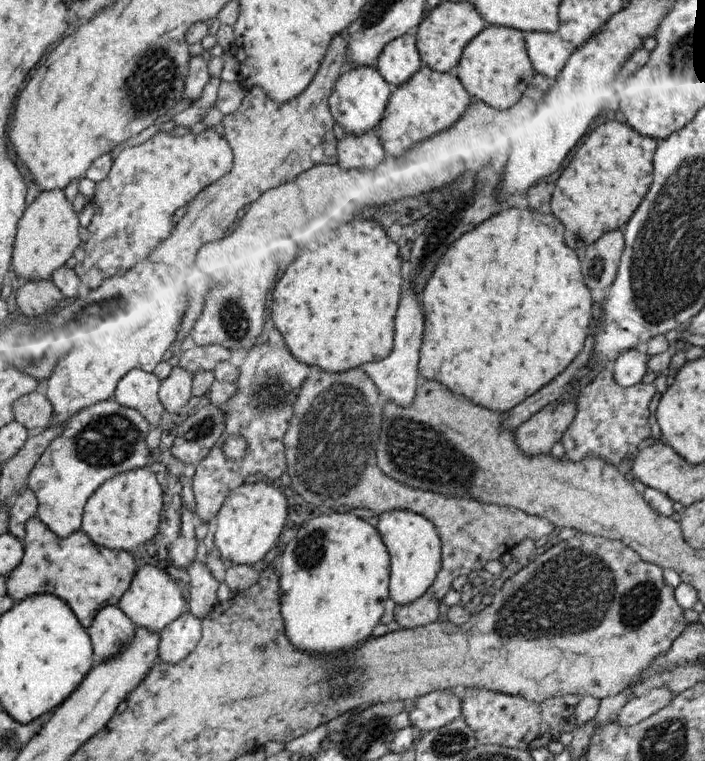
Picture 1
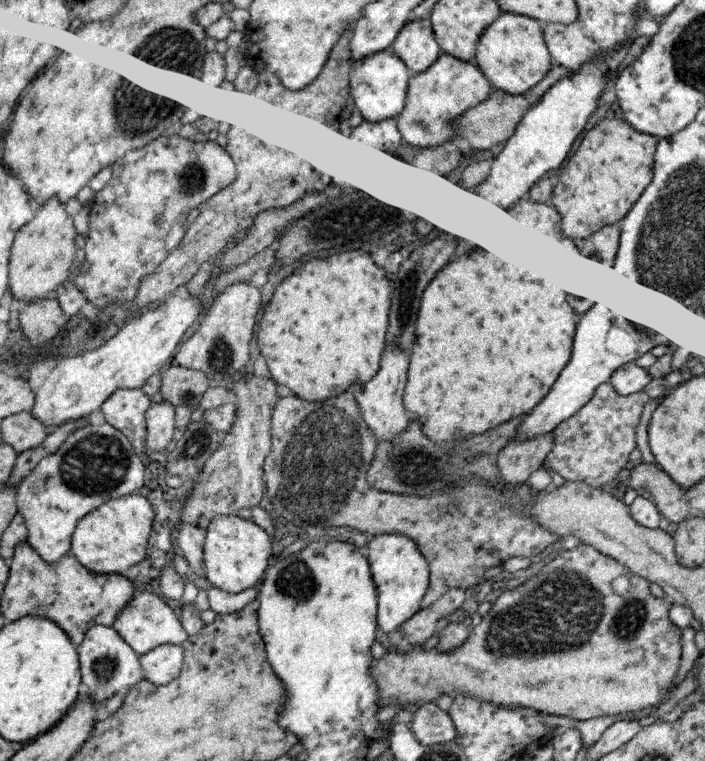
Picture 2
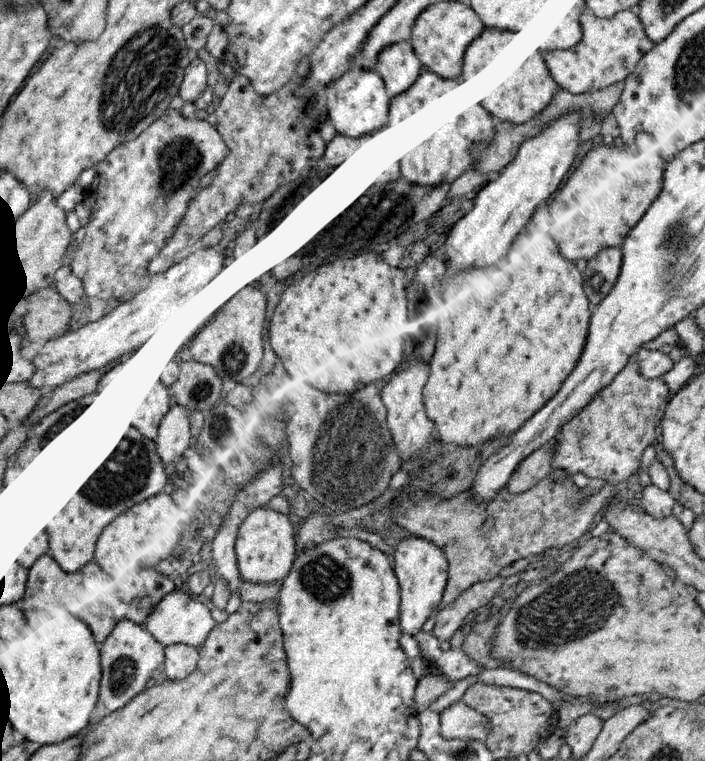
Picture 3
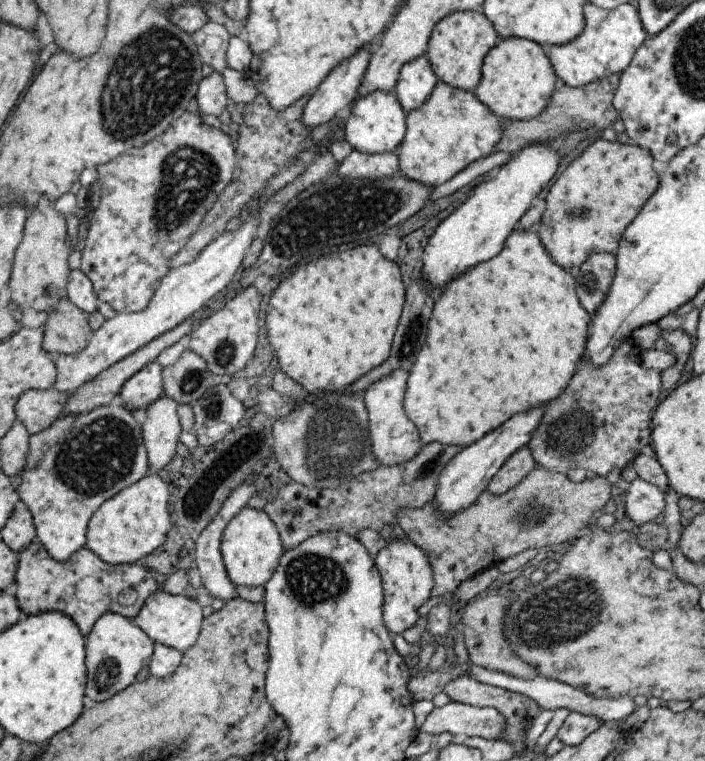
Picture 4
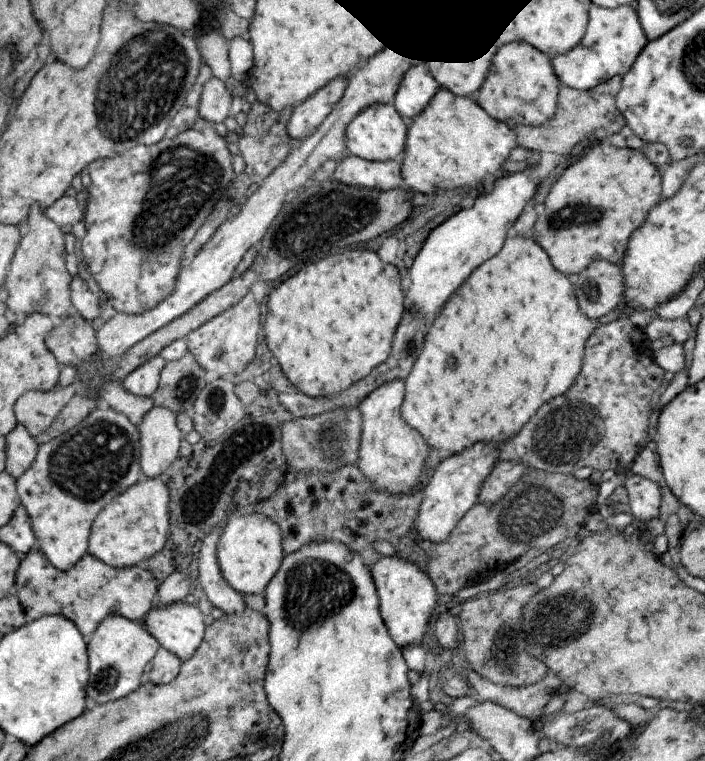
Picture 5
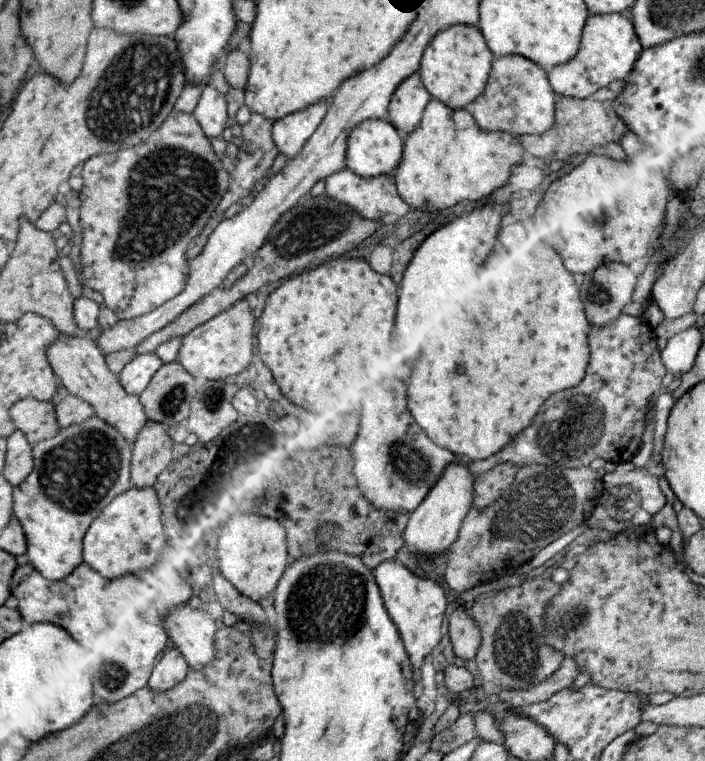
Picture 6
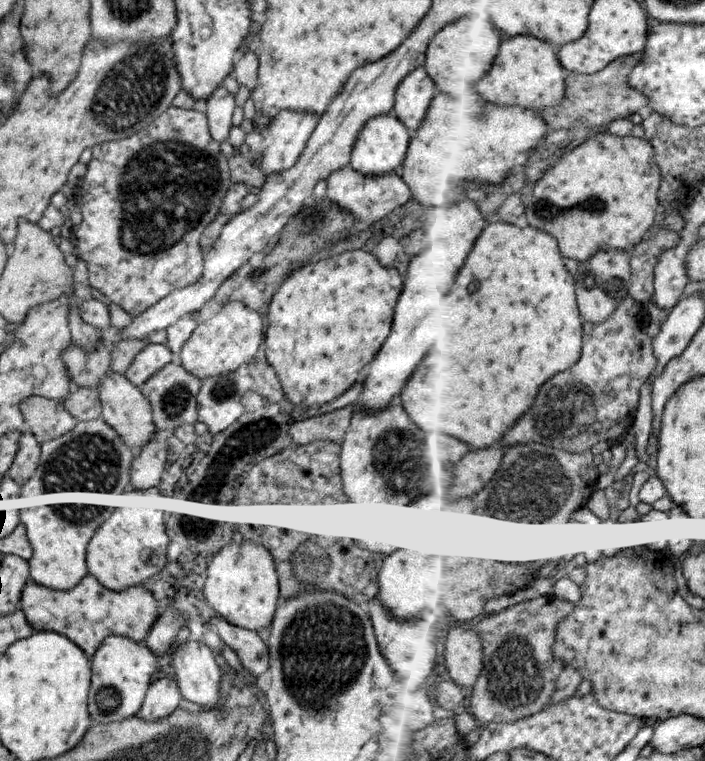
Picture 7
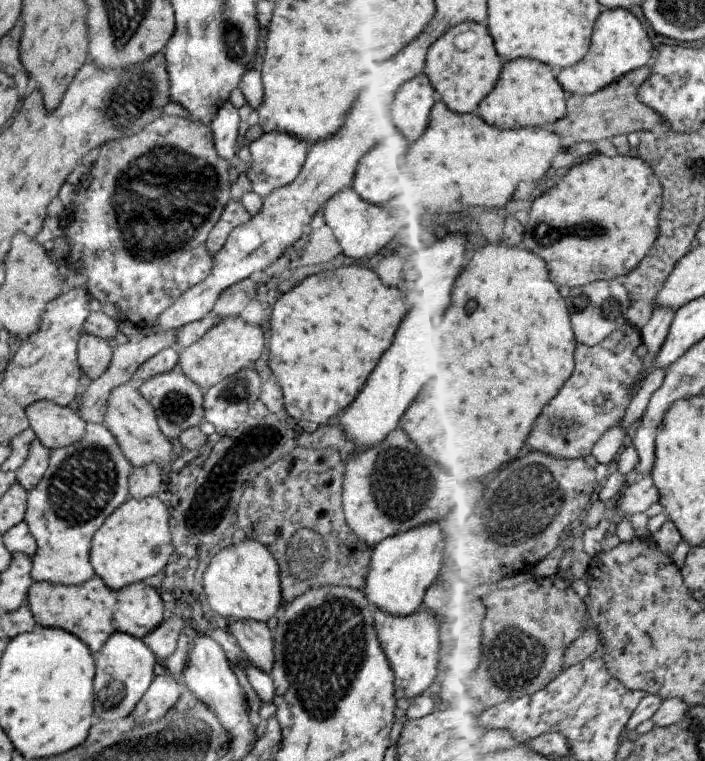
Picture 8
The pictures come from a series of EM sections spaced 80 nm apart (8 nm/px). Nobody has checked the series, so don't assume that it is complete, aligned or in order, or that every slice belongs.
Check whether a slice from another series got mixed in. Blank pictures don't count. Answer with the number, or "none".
none

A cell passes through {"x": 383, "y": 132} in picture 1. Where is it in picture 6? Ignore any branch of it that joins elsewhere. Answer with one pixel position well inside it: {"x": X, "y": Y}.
{"x": 448, "y": 159}

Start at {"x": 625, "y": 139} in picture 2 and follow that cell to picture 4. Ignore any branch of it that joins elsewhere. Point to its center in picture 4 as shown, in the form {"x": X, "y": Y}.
{"x": 592, "y": 201}

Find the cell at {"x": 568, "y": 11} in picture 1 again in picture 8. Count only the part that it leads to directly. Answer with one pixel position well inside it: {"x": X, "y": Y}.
{"x": 619, "y": 45}

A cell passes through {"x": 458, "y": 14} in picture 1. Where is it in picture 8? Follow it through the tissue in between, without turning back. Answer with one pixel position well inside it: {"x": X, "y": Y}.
{"x": 462, "y": 64}

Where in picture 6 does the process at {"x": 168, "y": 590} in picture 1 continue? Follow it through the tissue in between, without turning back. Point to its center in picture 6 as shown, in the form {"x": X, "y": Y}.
{"x": 193, "y": 631}

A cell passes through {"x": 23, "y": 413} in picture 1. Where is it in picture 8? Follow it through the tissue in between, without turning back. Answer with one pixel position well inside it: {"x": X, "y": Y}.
{"x": 55, "y": 426}

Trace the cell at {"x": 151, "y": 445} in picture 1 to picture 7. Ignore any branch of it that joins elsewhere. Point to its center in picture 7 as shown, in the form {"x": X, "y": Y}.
{"x": 151, "y": 358}

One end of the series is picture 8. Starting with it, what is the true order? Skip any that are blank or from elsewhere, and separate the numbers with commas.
8, 7, 6, 5, 4, 3, 2, 1

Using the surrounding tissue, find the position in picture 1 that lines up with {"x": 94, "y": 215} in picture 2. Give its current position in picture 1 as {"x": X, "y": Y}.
{"x": 93, "y": 205}

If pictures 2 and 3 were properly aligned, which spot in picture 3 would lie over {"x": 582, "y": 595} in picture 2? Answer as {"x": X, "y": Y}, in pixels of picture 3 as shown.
{"x": 597, "y": 583}

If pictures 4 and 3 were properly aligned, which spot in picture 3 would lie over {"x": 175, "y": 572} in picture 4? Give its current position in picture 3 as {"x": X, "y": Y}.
{"x": 191, "y": 581}

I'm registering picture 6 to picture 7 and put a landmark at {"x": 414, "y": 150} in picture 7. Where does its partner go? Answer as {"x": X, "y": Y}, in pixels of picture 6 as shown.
{"x": 408, "y": 163}

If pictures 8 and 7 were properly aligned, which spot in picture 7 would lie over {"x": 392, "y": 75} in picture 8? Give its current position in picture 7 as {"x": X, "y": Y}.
{"x": 395, "y": 75}

